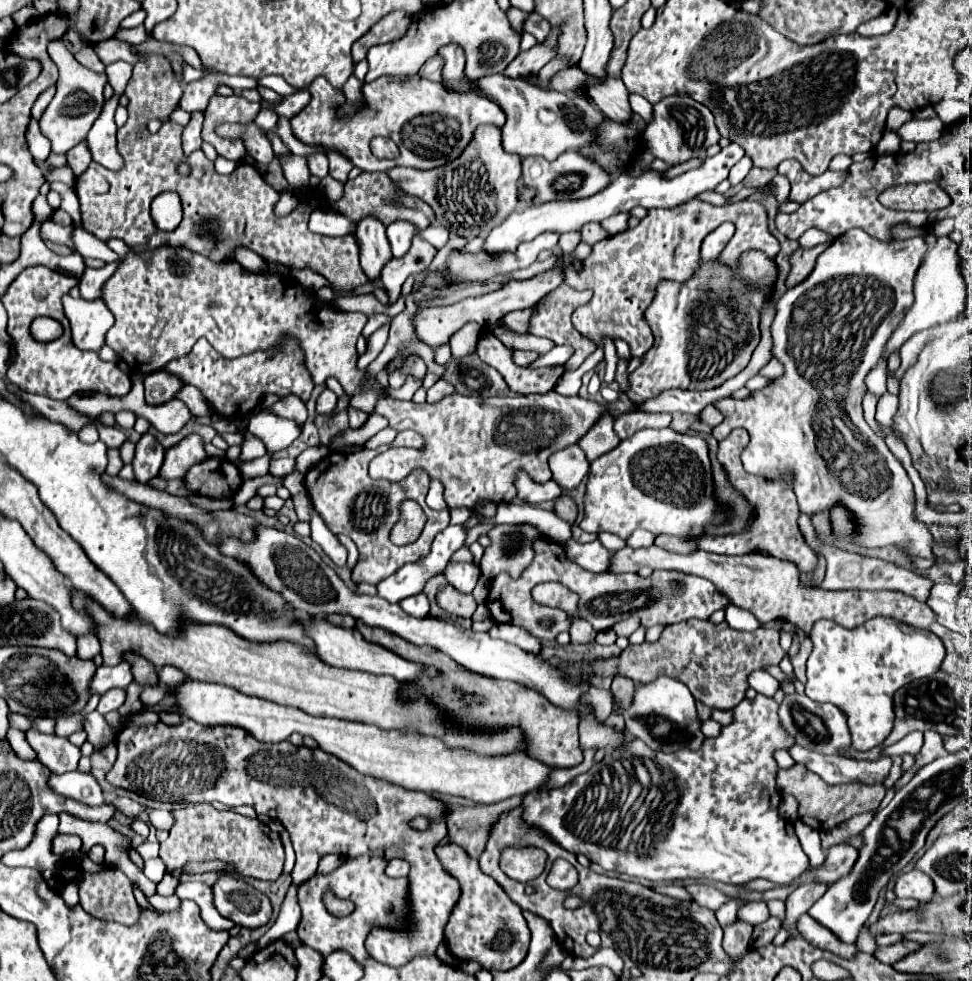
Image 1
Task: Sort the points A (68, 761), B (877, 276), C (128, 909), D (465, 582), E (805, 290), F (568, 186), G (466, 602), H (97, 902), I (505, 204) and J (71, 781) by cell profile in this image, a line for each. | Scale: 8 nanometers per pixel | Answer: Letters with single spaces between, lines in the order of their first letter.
A
B E
C H
D
F
G
I
J

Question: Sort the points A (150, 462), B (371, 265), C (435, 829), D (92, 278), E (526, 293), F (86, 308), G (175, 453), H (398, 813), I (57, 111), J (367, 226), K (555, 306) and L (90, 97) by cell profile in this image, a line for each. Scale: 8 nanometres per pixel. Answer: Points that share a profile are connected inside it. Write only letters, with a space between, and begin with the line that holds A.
A
B J
C H
D
E
F
G
I L
K

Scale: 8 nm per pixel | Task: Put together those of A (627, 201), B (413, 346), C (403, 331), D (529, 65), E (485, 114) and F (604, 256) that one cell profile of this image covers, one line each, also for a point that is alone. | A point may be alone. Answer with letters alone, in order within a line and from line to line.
A
B C
D
E
F

